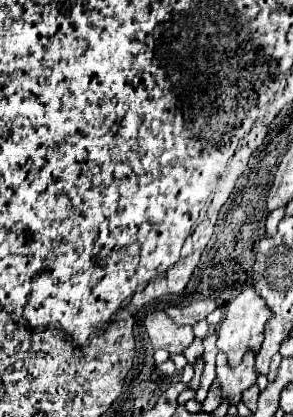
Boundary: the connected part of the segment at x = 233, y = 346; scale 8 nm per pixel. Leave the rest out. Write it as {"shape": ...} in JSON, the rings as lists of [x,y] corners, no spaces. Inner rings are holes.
{"shape":[[[245,288],[229,304],[227,316],[217,332],[217,348],[227,354],[231,366],[237,366],[247,350],[257,356],[263,340],[261,332],[269,318],[271,312],[265,300],[253,288]]]}

